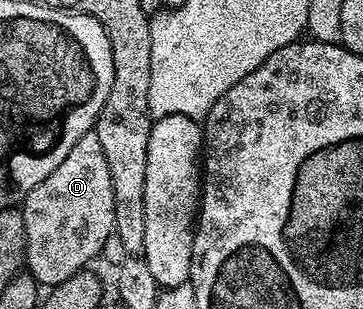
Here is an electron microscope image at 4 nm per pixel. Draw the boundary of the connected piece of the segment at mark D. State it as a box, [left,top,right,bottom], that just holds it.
[20,131,114,286]

